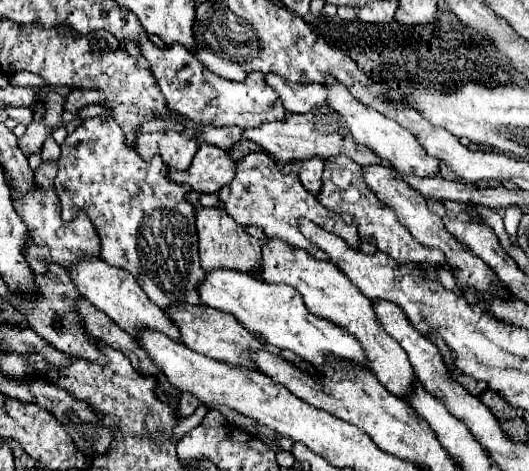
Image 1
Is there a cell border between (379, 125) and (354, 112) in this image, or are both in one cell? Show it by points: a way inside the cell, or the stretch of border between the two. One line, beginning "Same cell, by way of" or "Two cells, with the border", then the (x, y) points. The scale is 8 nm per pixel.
Same cell, by way of (367, 124)

